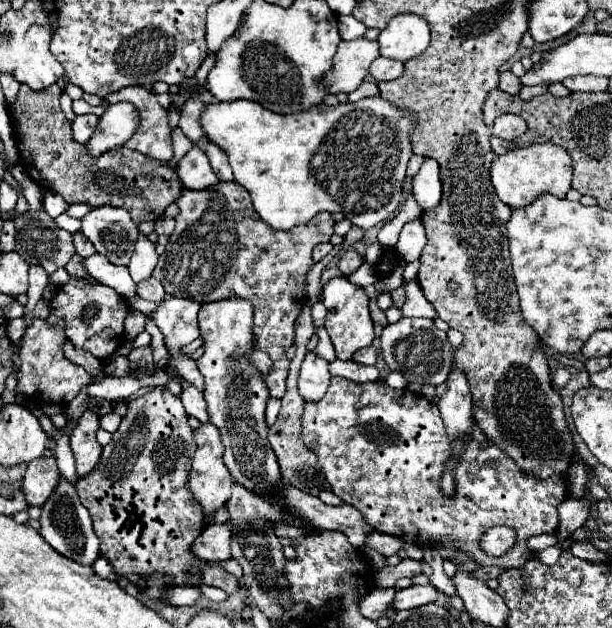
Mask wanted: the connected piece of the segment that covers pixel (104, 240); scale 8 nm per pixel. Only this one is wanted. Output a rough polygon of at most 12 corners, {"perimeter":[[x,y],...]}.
{"perimeter":[[99,206],[83,234],[127,266],[139,230],[125,208]]}

